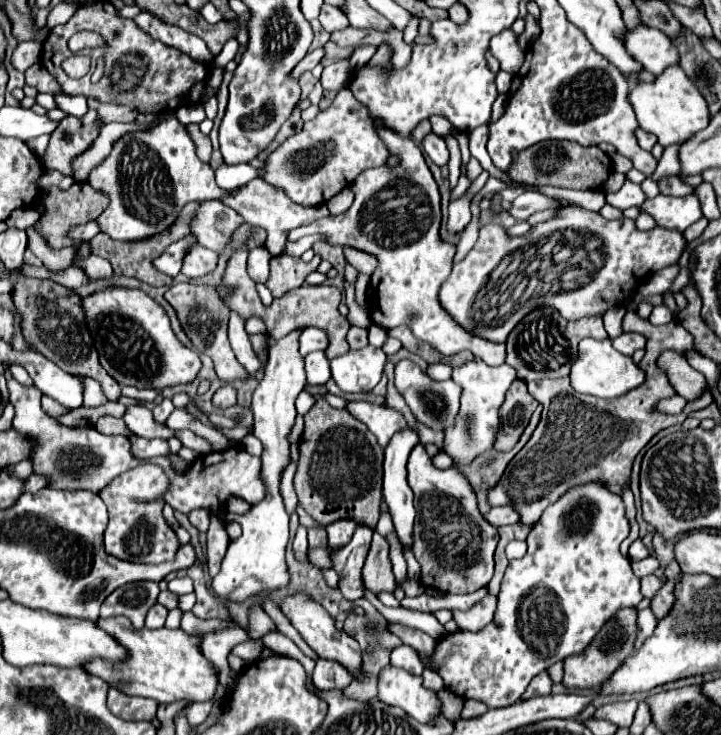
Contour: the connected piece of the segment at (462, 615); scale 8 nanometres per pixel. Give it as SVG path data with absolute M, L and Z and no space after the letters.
M484 596L466 612L454 610L454 620L460 630L478 632L494 618L494 612L496 612L496 596Z

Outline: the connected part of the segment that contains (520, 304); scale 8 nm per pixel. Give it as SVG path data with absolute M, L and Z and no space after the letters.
M578 206L562 208L556 218L536 224L520 238L508 236L500 224L484 224L474 248L458 264L454 264L450 276L442 284L440 302L466 330L492 342L506 342L512 328L538 306L552 306L566 320L580 320L584 316L604 314L612 306L622 306L624 300L634 294L640 282L644 282L654 270L676 264L684 246L686 240L676 230L656 226L654 230L640 232L636 230L634 220L620 218L610 222L600 214Z

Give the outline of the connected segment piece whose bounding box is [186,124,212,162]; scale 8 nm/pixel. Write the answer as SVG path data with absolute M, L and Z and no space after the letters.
M188 124L186 126L186 132L190 134L194 146L196 146L196 154L202 162L208 162L210 160L210 154L212 154L212 144L210 144L210 138L204 136L198 128L198 124Z

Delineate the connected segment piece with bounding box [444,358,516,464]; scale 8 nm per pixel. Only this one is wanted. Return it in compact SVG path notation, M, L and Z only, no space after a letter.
M474 358L470 362L464 362L462 366L456 366L452 372L452 380L460 384L464 390L462 390L462 400L460 400L462 404L456 416L456 424L448 428L444 434L446 454L462 464L470 464L476 456L480 456L482 452L494 446L498 424L500 424L498 410L504 402L504 394L508 386L516 380L516 374L514 374L514 368L508 364L492 368L484 364L480 358Z

